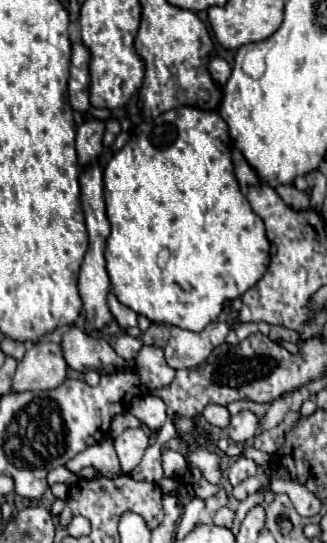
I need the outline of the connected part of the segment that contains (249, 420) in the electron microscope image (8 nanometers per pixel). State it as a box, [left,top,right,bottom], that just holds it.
[229,411,259,443]

